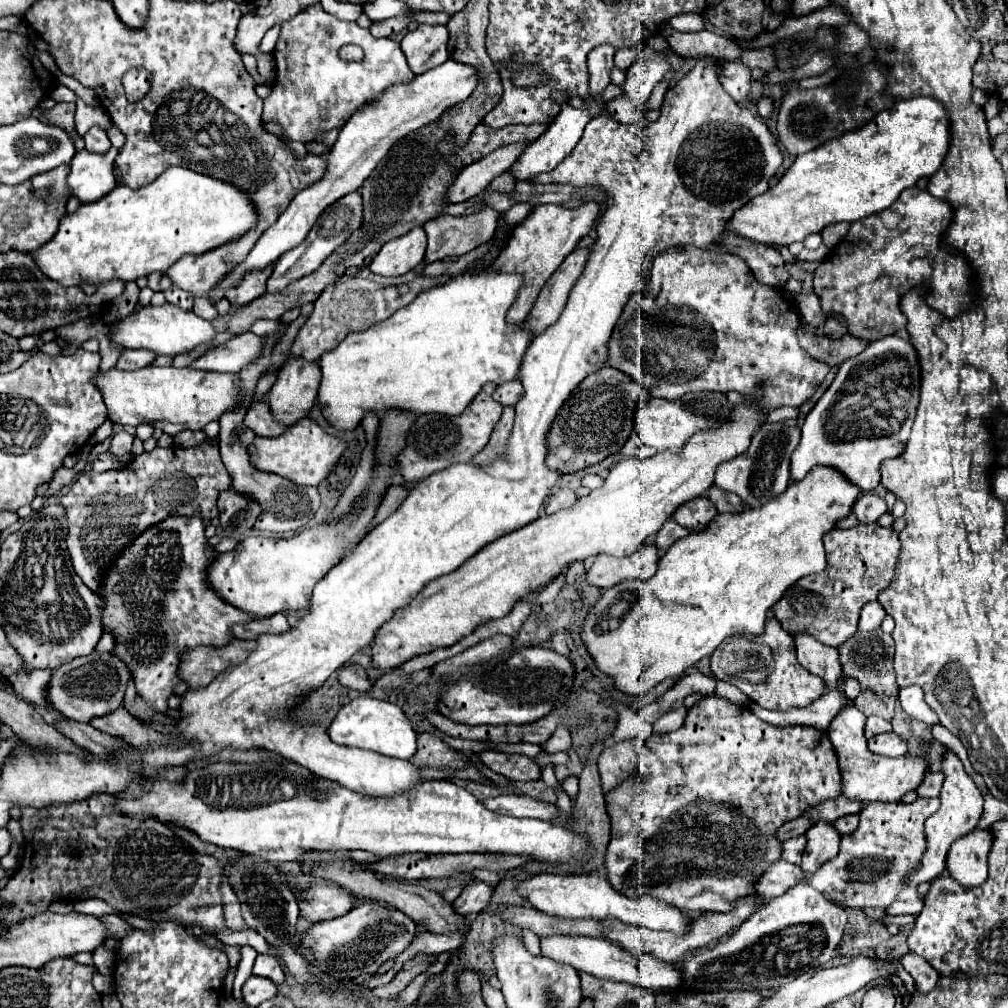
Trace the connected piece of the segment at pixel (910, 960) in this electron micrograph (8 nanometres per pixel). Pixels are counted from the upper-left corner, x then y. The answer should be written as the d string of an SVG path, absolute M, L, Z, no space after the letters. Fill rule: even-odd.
M907 953L901 959L901 963L903 963L905 969L909 969L909 975L915 979L917 991L921 991L921 993L929 993L937 985L939 977L941 977L927 961L923 961L921 957L917 957L913 953Z

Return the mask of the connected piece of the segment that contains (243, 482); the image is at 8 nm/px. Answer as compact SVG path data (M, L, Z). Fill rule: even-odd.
M241 405L233 411L227 411L219 423L221 423L221 433L219 433L219 449L221 449L221 459L231 475L231 485L239 491L239 493L249 493L251 497L255 497L261 505L261 515L257 517L255 529L259 531L269 531L269 533L289 533L289 531L299 531L303 527L307 527L307 523L313 519L315 511L319 509L319 493L315 487L299 487L295 483L291 483L289 479L283 479L279 475L273 473L265 473L255 469L249 461L247 461L247 453L241 447L241 443L237 443L233 439L233 429L235 423L241 423L245 417L247 407Z

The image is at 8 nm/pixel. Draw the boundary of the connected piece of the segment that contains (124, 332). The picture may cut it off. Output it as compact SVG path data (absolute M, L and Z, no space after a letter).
M167 303L163 307L147 305L135 317L125 317L117 321L117 333L111 335L111 341L119 341L127 349L147 349L155 355L181 355L205 343L211 343L215 335L217 331L209 321L197 317L193 311L181 311L179 307Z

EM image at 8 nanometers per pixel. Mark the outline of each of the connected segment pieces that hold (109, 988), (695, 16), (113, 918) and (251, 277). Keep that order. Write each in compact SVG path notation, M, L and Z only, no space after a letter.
M95 973L95 975L93 975L93 987L95 987L101 995L113 993L113 981L111 981L111 977L103 977L101 973Z
M683 13L683 15L673 17L669 23L671 23L671 27L675 31L697 33L697 31L703 29L703 15L699 15L699 13Z
M103 915L101 919L105 921L105 925L109 927L109 931L111 931L111 935L113 935L115 939L121 939L125 933L133 931L133 927L131 927L125 919L121 919L121 917L117 917L117 915Z
M271 267L263 269L263 271L247 273L245 279L235 289L231 289L225 297L229 299L229 303L233 307L249 305L253 299L257 299L257 297L261 297L261 293L265 293L265 289L267 289L265 283L269 279L269 273L271 273Z

